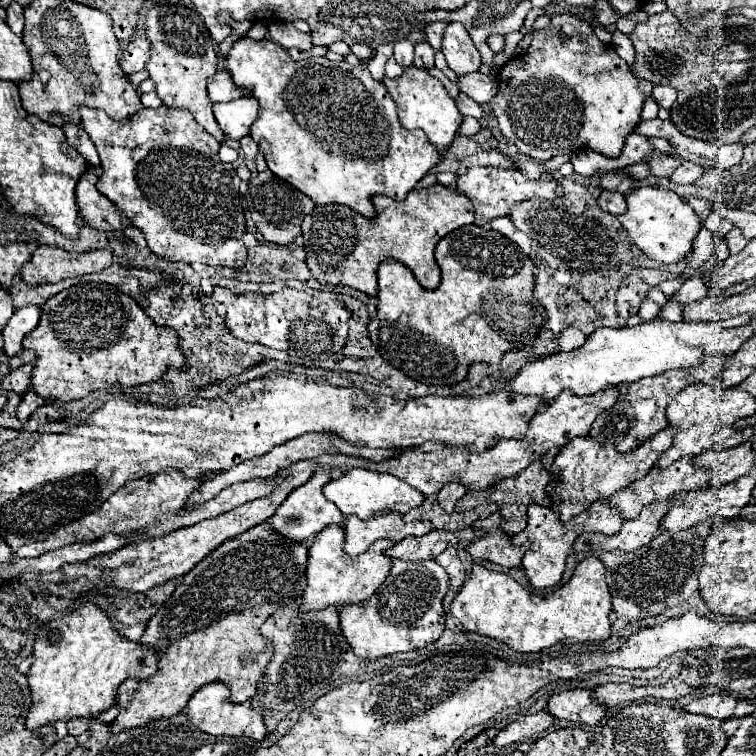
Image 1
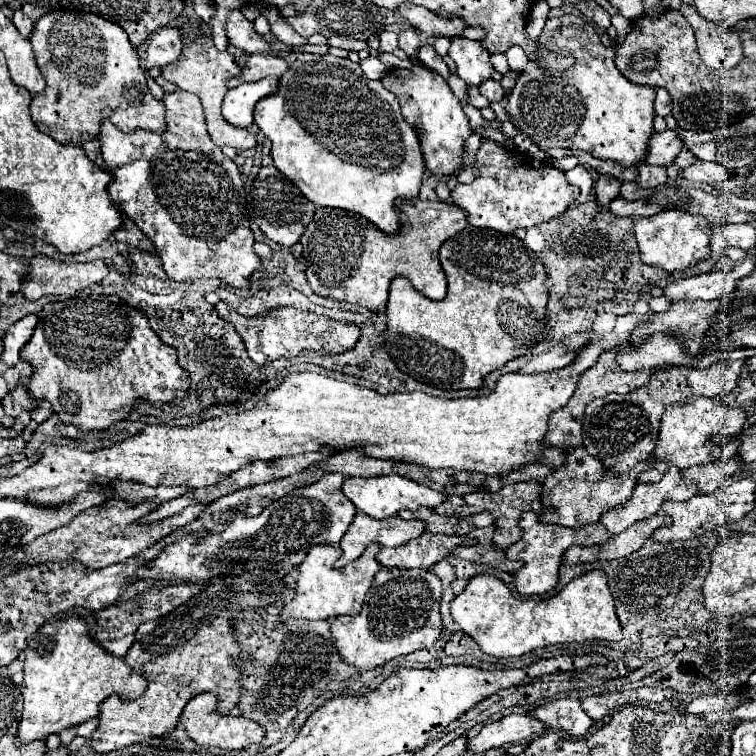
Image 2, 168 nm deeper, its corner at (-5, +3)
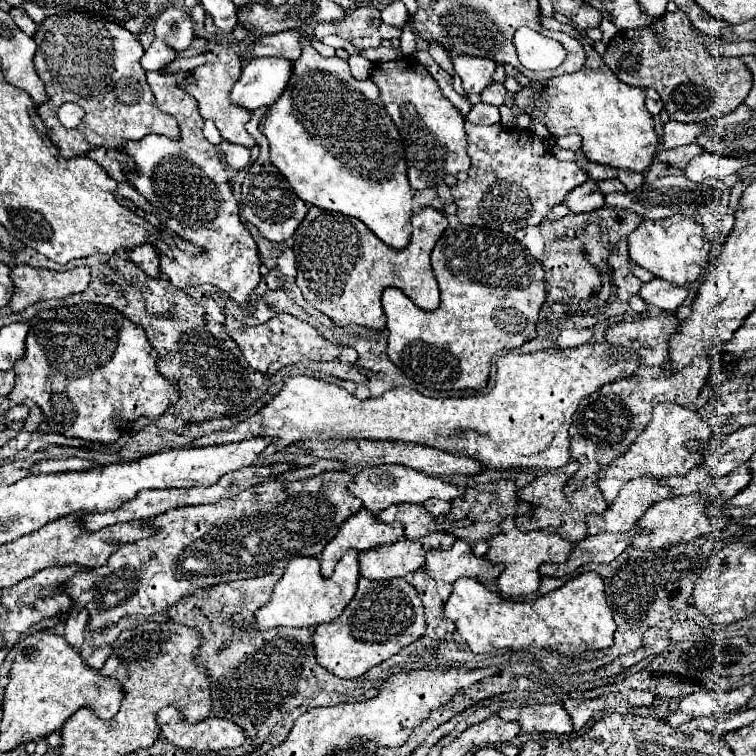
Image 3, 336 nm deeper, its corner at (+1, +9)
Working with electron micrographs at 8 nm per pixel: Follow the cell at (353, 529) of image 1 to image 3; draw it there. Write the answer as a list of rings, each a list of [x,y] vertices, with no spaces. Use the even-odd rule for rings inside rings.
[[[365,507],[359,509],[355,515],[343,521],[339,527],[339,533],[327,543],[327,547],[321,553],[321,573],[323,577],[329,577],[333,573],[335,563],[343,557],[347,549],[371,549],[377,545],[387,545],[403,537],[403,525],[401,523],[381,523],[373,513],[369,513]]]

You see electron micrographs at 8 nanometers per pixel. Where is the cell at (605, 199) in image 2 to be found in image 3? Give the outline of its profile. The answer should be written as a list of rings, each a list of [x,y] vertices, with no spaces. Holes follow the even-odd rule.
[[[589,179],[581,187],[573,189],[569,195],[565,195],[565,205],[573,213],[587,213],[587,211],[603,207],[605,199],[603,199],[603,193],[597,187],[597,181]]]

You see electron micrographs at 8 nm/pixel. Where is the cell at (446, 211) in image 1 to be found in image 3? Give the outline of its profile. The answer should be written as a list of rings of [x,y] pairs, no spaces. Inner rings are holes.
[[[309,207],[303,223],[293,235],[297,257],[297,285],[305,287],[305,299],[337,325],[357,323],[383,329],[385,315],[381,293],[385,287],[401,287],[421,309],[435,309],[440,303],[439,285],[431,269],[431,251],[449,227],[447,217],[435,207],[421,207],[411,215],[413,235],[405,249],[385,245],[365,223],[355,217]]]

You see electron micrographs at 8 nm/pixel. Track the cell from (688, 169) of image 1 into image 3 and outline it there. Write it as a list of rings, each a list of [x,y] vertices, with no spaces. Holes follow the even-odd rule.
[[[703,151],[699,157],[693,157],[685,167],[685,177],[691,181],[705,181],[705,179],[725,179],[745,167],[747,161],[737,161],[733,157],[713,155],[711,151]]]

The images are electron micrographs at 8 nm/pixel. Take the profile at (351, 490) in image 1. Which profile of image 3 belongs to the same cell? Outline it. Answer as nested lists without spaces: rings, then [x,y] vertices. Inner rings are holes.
[[[377,465],[377,467],[369,467],[365,471],[359,471],[353,477],[353,483],[349,483],[349,491],[355,497],[359,497],[369,511],[375,511],[375,513],[379,513],[395,503],[423,503],[425,499],[431,499],[431,497],[453,501],[463,495],[463,489],[459,489],[459,487],[455,487],[451,483],[443,483],[441,479],[423,475],[419,471],[407,469],[403,465]]]

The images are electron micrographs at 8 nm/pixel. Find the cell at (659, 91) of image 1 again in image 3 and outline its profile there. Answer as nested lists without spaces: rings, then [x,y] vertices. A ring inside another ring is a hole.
[[[647,89],[647,101],[645,101],[645,107],[647,107],[647,111],[649,111],[651,115],[657,115],[659,111],[663,111],[663,101],[661,101],[661,97],[659,97],[657,91]]]

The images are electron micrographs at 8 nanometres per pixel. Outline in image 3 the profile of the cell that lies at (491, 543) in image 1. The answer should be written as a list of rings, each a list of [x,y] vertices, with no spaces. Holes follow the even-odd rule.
[[[457,539],[455,545],[447,551],[433,549],[427,555],[425,569],[435,581],[457,581],[459,577],[473,577],[481,583],[497,579],[505,569],[503,563],[491,563],[485,557],[477,557],[471,551],[471,545],[463,539]]]

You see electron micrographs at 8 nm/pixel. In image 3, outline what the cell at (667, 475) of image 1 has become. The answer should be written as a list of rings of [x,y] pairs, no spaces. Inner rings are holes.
[[[639,477],[621,487],[617,499],[607,507],[605,513],[589,515],[587,527],[589,535],[599,535],[605,531],[619,533],[629,531],[637,525],[637,519],[651,507],[651,503],[671,497],[671,489],[663,485],[657,477]]]

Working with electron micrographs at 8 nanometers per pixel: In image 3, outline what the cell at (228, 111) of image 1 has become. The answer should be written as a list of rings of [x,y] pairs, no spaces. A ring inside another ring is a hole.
[[[257,57],[249,61],[229,93],[231,103],[247,111],[273,103],[289,81],[289,69],[291,61],[281,57]]]

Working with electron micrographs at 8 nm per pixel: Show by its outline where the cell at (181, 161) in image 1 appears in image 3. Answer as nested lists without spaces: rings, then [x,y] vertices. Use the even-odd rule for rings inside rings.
[[[147,73],[147,83],[159,103],[159,109],[169,113],[179,123],[179,139],[169,139],[165,135],[147,135],[139,141],[127,141],[123,145],[123,151],[135,161],[135,169],[127,173],[127,183],[133,185],[155,207],[157,215],[139,209],[125,197],[117,197],[117,201],[153,223],[153,227],[163,227],[169,233],[187,239],[201,249],[195,255],[175,249],[175,257],[163,255],[159,249],[155,249],[155,253],[159,255],[161,273],[175,287],[185,289],[191,285],[209,283],[219,287],[237,303],[245,305],[251,291],[261,281],[259,251],[249,229],[241,223],[239,205],[227,177],[227,165],[219,159],[217,147],[203,137],[203,119],[199,115],[197,101],[177,87],[179,79],[179,73]]]

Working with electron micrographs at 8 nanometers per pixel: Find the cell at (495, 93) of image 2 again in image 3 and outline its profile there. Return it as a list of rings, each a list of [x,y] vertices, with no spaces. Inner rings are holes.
[[[493,81],[493,83],[489,83],[489,85],[483,89],[483,93],[481,93],[481,101],[499,107],[499,105],[503,105],[505,95],[507,95],[505,87],[503,87],[501,83],[495,83],[495,81]]]

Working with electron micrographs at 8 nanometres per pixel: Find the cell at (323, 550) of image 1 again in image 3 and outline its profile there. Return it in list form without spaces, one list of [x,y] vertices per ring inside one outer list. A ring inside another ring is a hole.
[[[349,549],[339,563],[331,577],[321,575],[321,559],[319,557],[293,557],[289,559],[283,577],[273,589],[271,601],[255,613],[257,627],[261,631],[271,627],[313,627],[327,621],[333,621],[341,615],[341,611],[349,605],[357,591],[359,581],[359,551]]]

